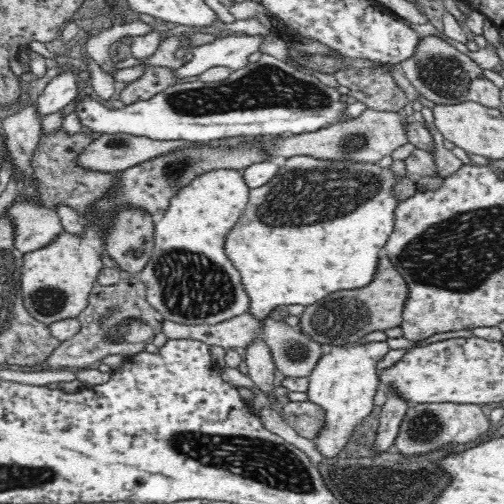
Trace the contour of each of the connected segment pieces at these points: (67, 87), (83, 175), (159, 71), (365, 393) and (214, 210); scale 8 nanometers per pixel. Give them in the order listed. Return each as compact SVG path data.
M64 68L57 80L51 81L44 92L34 102L38 121L49 114L61 111L66 104L70 104L79 94L81 84L71 68Z
M61 129L51 135L41 135L31 166L33 167L33 182L39 193L39 203L54 209L58 204L67 204L86 218L86 210L98 198L102 198L116 182L116 173L86 170L76 165L77 157L86 146L92 142L92 133L65 134Z
M145 68L144 76L136 82L125 84L121 90L121 101L125 105L131 105L135 102L140 102L140 100L149 100L152 96L159 94L169 88L170 86L176 85L178 82L185 82L185 80L177 81L175 76L173 76L173 70L168 68Z
M386 340L329 347L329 352L320 357L314 370L307 376L309 400L326 411L325 425L317 436L317 449L326 458L337 457L352 436L352 430L362 422L362 418L370 414L376 391L381 387L380 370L376 364L388 351Z
M218 169L197 176L170 199L162 220L155 224L152 256L138 273L139 279L146 285L146 299L165 320L192 326L213 325L249 312L250 298L244 292L240 272L226 258L224 240L244 214L250 190L241 171Z

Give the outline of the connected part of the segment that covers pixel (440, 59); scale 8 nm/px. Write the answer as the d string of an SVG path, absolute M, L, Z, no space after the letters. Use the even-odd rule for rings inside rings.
M439 36L421 38L416 53L399 64L404 77L410 81L416 92L436 105L460 104L474 101L490 108L502 106L502 94L483 74L482 69L470 56L459 52L447 40Z

